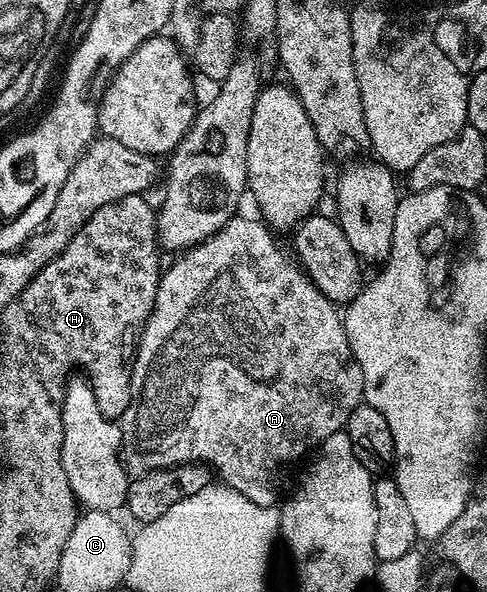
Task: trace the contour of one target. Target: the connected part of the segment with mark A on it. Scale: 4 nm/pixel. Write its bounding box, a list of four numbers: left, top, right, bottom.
[119,215,365,507]

